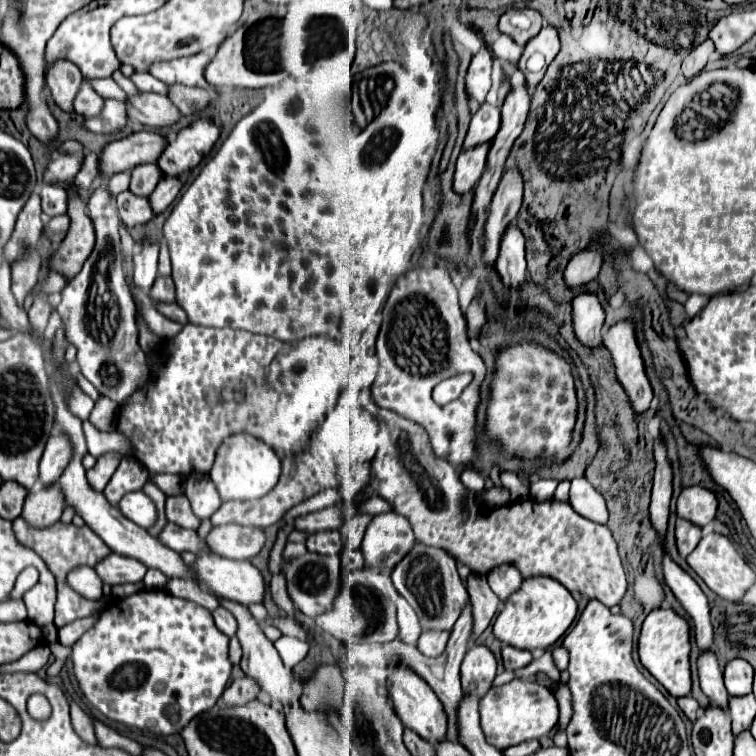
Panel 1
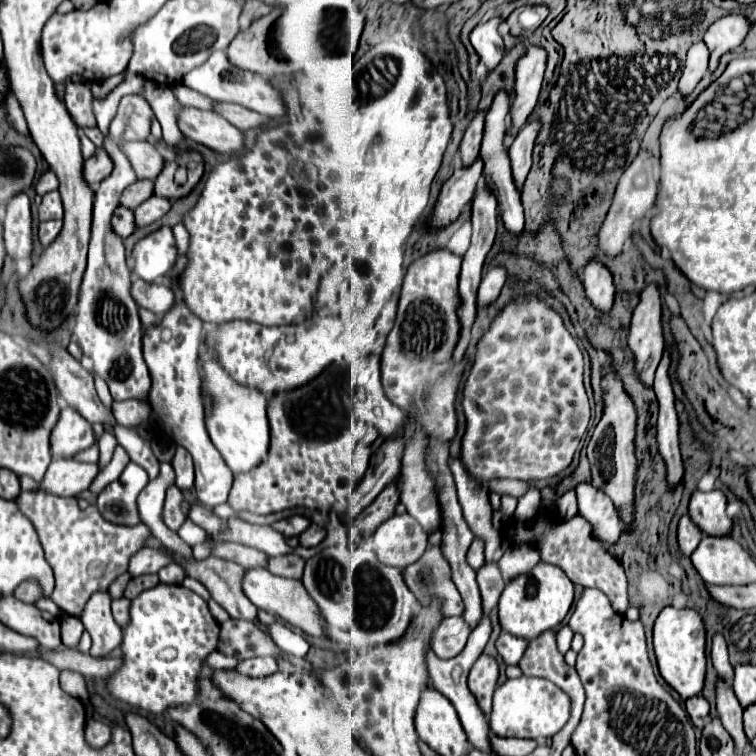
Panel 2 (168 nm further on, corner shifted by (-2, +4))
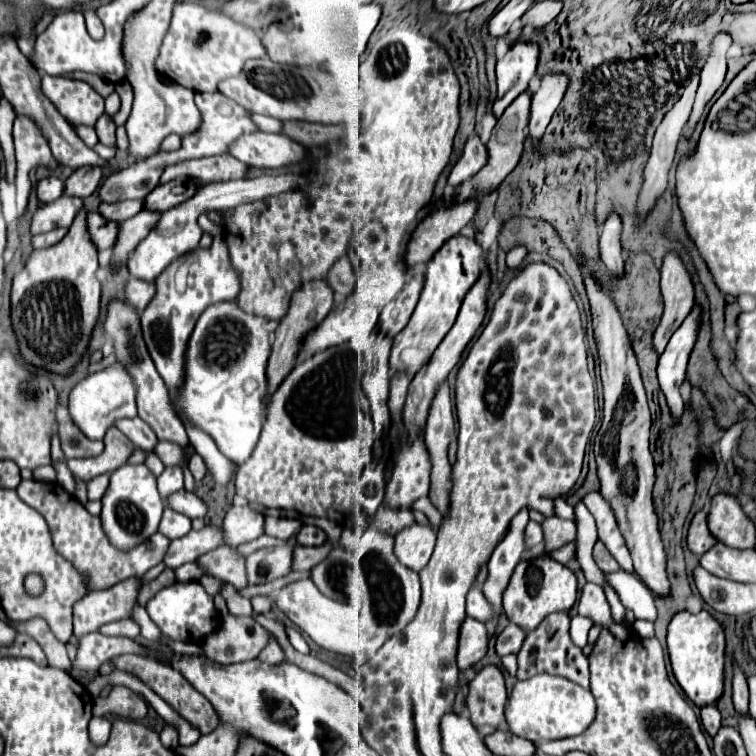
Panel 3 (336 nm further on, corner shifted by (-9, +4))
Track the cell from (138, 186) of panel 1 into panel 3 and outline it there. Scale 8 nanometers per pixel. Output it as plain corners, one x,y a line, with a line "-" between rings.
120,200
116,204
100,204
100,214
114,222
124,222
144,208
144,200

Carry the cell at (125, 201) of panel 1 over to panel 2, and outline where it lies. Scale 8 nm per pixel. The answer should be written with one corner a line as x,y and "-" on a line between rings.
123,206
115,208
113,218
111,218
111,228
117,236
127,238
129,234
135,232
135,220
133,220
133,210
127,210

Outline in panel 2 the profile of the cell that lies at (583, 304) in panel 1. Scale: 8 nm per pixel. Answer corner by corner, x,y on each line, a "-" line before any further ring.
593,258
583,270
583,284
585,284
587,298
601,312
609,312
609,308
613,306
613,296
615,296
615,284
613,284
611,270

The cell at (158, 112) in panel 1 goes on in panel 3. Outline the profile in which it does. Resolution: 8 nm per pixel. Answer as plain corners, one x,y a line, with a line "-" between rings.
262,130
238,136
228,146
228,152
236,160
256,168
282,168
302,160
304,156
304,148
298,142
284,134
270,134

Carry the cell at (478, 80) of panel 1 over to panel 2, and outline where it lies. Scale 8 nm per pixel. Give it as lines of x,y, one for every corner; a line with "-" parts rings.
493,16
483,24
477,24
471,32
471,44
477,50
477,54
481,56
483,64
487,70
493,70
497,66
497,62
501,62
505,48
503,48
503,38
499,34
499,24
503,22
503,18

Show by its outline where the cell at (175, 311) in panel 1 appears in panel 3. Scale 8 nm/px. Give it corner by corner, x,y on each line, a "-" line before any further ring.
130,278
128,280
128,284
126,284
126,300
134,308
144,310
152,302
154,296
156,296
156,286
154,284
138,280
138,278

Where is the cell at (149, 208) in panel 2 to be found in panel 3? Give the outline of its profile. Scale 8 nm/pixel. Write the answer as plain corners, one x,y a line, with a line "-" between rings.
142,210
132,220
124,220
124,224
120,224
120,234
118,234
118,240
114,246
112,262
120,264
122,260
126,260
126,256
132,254
132,250
138,246
138,242
142,238
146,238
148,232
158,224
160,216
162,216
160,212

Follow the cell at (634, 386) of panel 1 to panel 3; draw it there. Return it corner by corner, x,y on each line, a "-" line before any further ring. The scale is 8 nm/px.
666,254
660,274
662,274
660,292
664,298
664,314
652,336
652,346
658,356
662,356
670,336
694,308
692,280
680,258
674,254

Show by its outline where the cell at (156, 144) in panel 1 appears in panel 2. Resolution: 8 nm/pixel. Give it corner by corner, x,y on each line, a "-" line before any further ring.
97,148
95,156
83,162
83,178
89,186
99,184
101,180
105,180
111,174
111,168
113,168
113,162
107,156
105,148

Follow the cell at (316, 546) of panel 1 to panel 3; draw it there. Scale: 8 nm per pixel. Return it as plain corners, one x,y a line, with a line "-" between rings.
302,526
296,534
296,542
300,546
322,546
326,542
326,532
316,526

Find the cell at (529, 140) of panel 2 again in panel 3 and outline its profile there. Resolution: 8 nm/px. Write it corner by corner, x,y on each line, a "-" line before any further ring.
548,74
542,78
540,88
532,96
532,112
530,112
530,124
528,124
530,134
528,136
536,150
538,150
536,142
542,140
546,126
550,124
552,114
556,112
562,96
566,92
566,86
568,86
568,78
564,74

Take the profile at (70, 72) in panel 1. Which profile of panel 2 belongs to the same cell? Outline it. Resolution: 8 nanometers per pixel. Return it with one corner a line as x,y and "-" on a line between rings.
65,80
67,92
65,92
65,106
79,128
93,128
97,126
95,114
93,114
93,96
91,96
91,84
85,80

